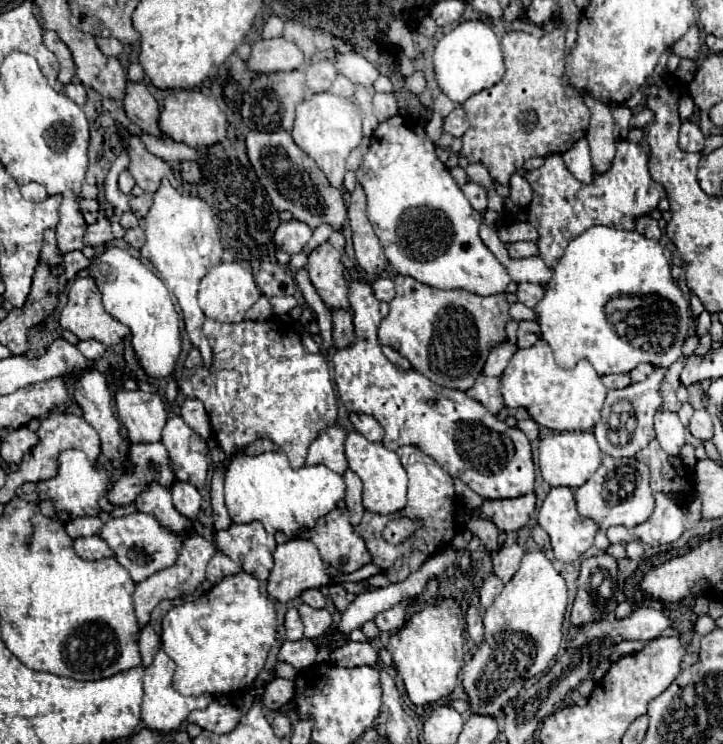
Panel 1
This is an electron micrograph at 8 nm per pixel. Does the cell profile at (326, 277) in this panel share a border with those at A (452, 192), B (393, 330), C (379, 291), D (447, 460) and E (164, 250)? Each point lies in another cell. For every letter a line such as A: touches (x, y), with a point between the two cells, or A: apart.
A: apart
B: apart
C: apart
D: touches (348, 295)
E: apart

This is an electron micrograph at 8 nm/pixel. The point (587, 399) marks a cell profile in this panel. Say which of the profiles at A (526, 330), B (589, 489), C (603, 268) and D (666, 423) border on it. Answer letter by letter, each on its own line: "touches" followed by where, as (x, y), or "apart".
A: touches (528, 346)
B: apart
C: touches (569, 366)
D: apart

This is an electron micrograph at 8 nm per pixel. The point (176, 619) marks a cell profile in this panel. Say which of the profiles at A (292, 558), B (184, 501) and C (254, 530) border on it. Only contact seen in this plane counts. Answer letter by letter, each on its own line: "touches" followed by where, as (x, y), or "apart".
A: touches (268, 597)
B: apart
C: touches (251, 574)

